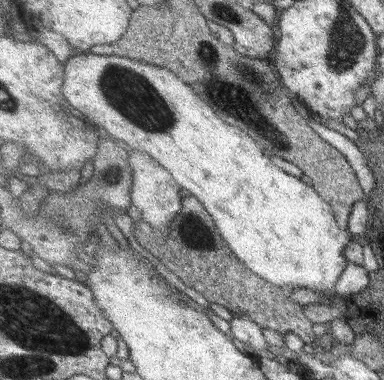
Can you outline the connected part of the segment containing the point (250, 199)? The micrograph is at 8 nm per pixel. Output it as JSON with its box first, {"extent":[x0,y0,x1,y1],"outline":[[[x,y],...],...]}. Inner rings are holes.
{"extent":[63,52,354,301],"outline":[[[87,52],[86,54],[73,55],[69,61],[65,63],[66,79],[63,85],[63,94],[66,96],[67,102],[81,111],[89,120],[93,121],[95,125],[107,131],[110,137],[114,138],[130,150],[139,150],[149,153],[156,161],[161,163],[161,166],[167,168],[167,171],[177,180],[177,183],[191,195],[195,195],[201,203],[207,208],[207,211],[215,219],[215,224],[219,227],[219,232],[223,235],[223,239],[229,243],[229,247],[238,255],[241,261],[244,261],[253,273],[259,277],[266,279],[269,283],[276,286],[283,287],[283,285],[291,285],[295,289],[305,288],[317,291],[317,293],[325,293],[332,301],[336,294],[334,292],[335,285],[339,281],[339,277],[343,275],[343,271],[347,269],[349,260],[346,256],[347,246],[354,240],[348,230],[343,230],[338,220],[335,217],[333,208],[327,200],[324,200],[315,191],[314,186],[306,182],[306,179],[300,178],[296,175],[291,175],[282,168],[277,167],[271,159],[271,154],[265,153],[261,145],[255,143],[253,137],[249,137],[245,131],[231,127],[227,123],[223,123],[215,111],[211,109],[211,104],[205,103],[198,94],[195,94],[191,85],[184,82],[173,70],[151,65],[145,61],[137,61],[137,59],[121,57],[119,55],[111,54],[93,54]]]}

